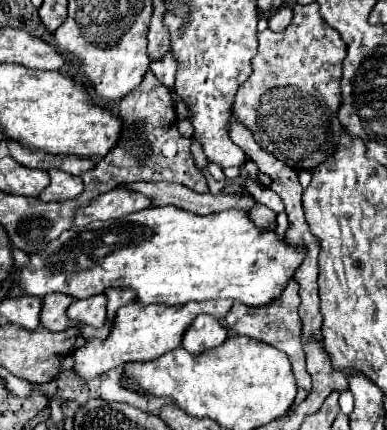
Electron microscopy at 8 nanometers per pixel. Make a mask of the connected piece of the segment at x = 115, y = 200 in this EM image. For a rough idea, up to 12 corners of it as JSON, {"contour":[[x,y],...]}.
{"contour":[[113,189],[79,209],[75,223],[117,217],[151,207],[149,197]]}

